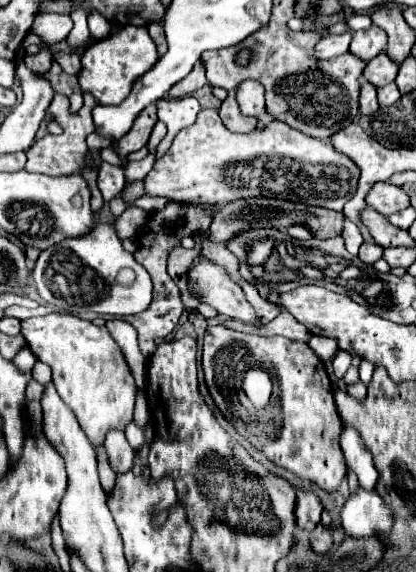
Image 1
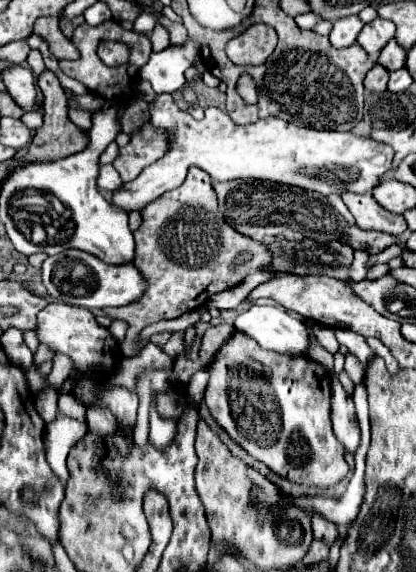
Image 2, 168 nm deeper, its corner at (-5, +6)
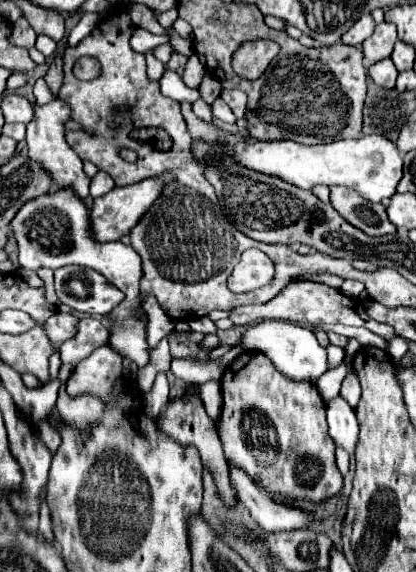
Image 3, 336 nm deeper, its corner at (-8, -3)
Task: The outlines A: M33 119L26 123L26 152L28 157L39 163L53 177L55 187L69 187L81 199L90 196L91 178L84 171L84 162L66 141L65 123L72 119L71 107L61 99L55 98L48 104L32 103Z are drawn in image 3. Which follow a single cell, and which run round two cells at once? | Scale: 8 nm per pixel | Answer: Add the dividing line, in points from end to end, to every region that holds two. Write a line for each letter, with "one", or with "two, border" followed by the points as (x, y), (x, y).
A: one

